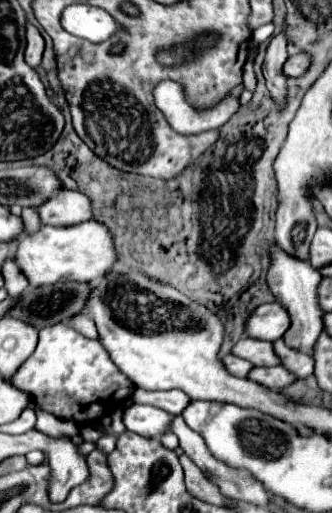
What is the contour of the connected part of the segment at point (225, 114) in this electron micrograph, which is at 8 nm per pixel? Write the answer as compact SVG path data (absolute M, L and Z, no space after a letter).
M160 81L154 87L154 103L164 113L168 125L182 135L198 135L222 127L240 105L238 99L226 97L210 111L194 111L186 103L182 87L174 81Z

